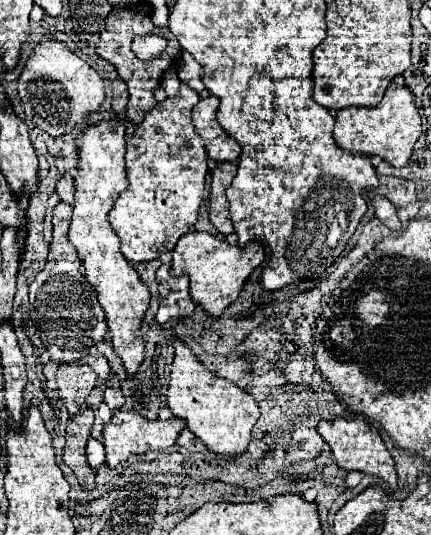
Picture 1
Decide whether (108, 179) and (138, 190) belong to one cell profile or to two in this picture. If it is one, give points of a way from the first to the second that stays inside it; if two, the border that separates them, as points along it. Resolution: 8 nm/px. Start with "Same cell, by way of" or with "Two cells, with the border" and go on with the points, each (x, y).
Two cells, with the border (127, 138), (125, 169), (129, 186), (114, 202), (114, 206), (112, 206), (108, 214), (108, 222), (116, 236), (120, 239), (124, 258), (134, 266)

